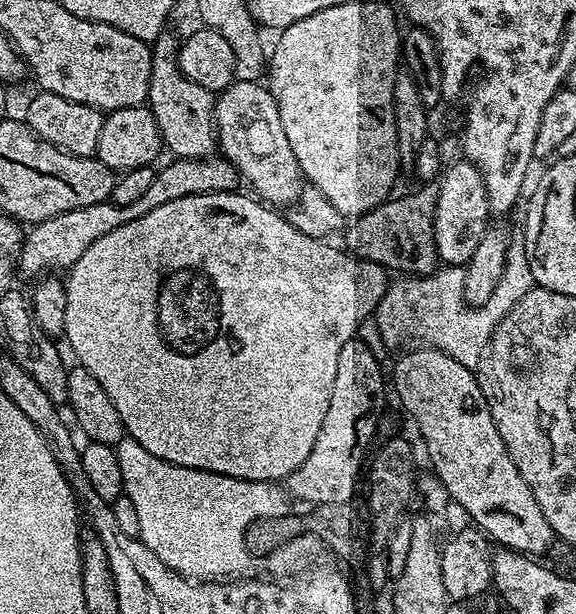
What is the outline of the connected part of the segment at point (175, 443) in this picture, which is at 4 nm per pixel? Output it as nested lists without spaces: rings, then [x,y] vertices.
[[[240,193],[182,196],[182,200],[170,200],[170,204],[146,212],[146,216],[130,220],[130,224],[121,224],[114,232],[106,232],[102,240],[94,240],[66,274],[63,337],[68,338],[69,348],[76,353],[75,361],[84,366],[86,372],[106,388],[106,396],[114,400],[127,437],[138,440],[146,452],[186,468],[276,484],[287,480],[302,460],[310,456],[310,448],[314,448],[314,440],[318,440],[318,428],[322,428],[322,420],[330,408],[330,392],[334,392],[334,375],[342,344],[357,337],[361,333],[360,325],[376,313],[376,306],[387,292],[390,274],[384,267],[356,258],[339,245],[331,246],[331,241],[298,232],[283,213],[247,193]]]

